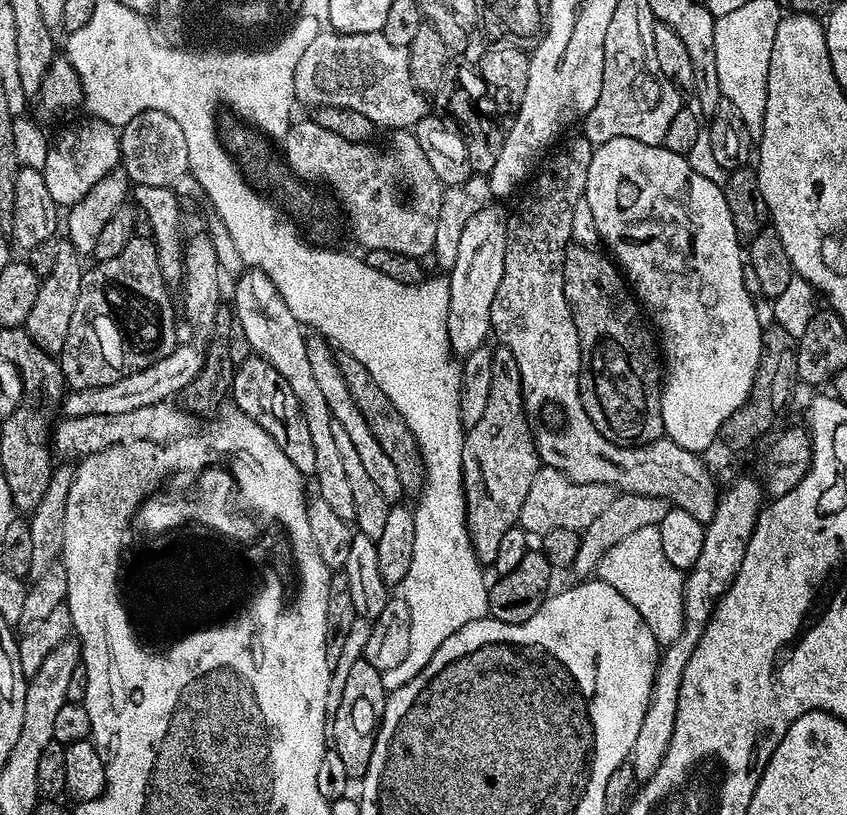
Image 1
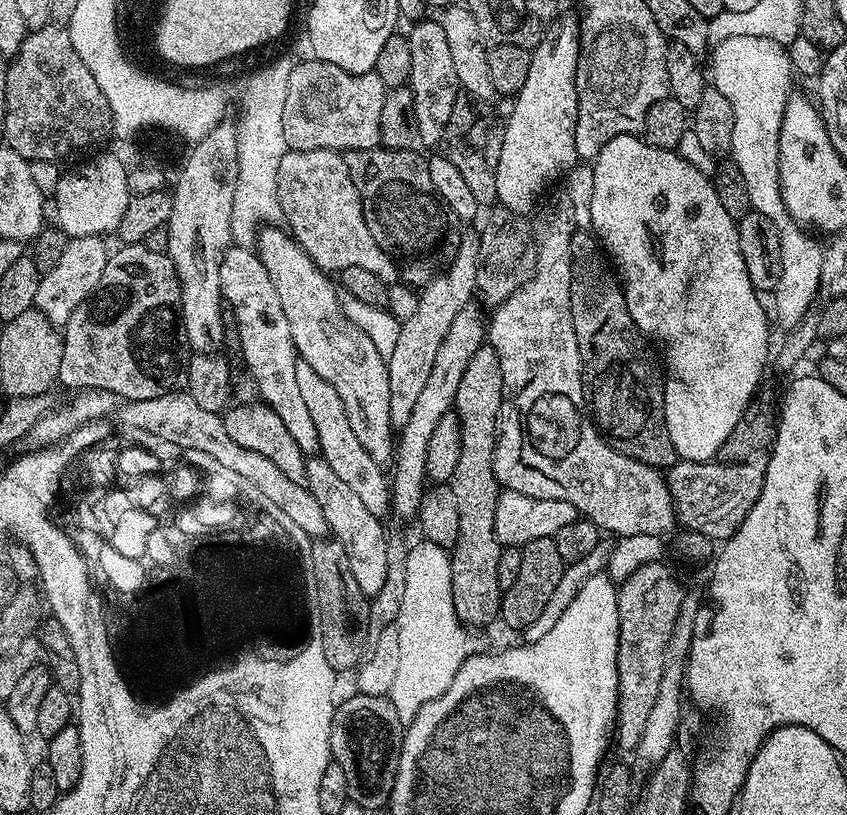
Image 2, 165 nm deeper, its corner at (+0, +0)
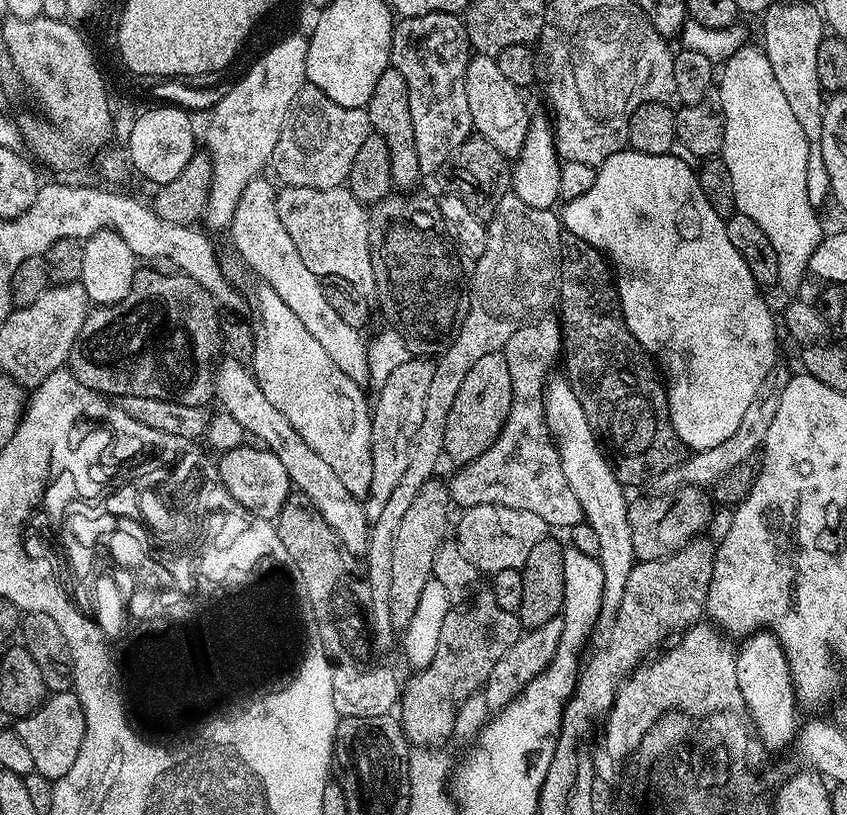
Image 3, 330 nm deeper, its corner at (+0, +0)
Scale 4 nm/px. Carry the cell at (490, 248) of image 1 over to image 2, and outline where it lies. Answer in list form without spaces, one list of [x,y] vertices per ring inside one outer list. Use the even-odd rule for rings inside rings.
[[[474,306],[464,307],[454,318],[450,330],[446,330],[446,338],[442,338],[442,346],[438,346],[438,358],[434,358],[434,368],[426,378],[426,386],[414,402],[414,410],[397,435],[394,446],[390,489],[392,491],[391,515],[400,520],[415,519],[420,508],[420,501],[426,491],[427,476],[425,474],[426,451],[430,437],[438,424],[438,419],[453,411],[456,403],[458,382],[462,382],[462,373],[466,371],[466,362],[474,358],[474,350],[478,350],[486,340],[486,320]]]

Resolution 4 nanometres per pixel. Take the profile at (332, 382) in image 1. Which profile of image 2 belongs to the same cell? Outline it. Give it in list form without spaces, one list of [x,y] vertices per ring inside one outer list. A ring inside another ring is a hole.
[[[264,226],[256,233],[255,251],[260,257],[262,266],[266,266],[266,274],[270,274],[270,282],[274,282],[274,290],[282,301],[282,310],[286,314],[286,323],[290,325],[290,338],[296,347],[296,355],[306,362],[319,374],[325,382],[330,382],[342,398],[342,406],[346,406],[346,419],[354,429],[354,435],[358,443],[374,462],[382,466],[393,463],[394,455],[394,429],[390,422],[390,378],[388,377],[388,361],[370,342],[367,334],[344,313],[341,297],[336,297],[338,288],[332,284],[323,268],[314,263],[304,252],[303,248],[292,239],[291,235],[283,227]]]

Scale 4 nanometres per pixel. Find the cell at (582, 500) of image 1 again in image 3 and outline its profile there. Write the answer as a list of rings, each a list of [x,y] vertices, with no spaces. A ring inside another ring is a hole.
[[[476,504],[473,508],[463,509],[459,513],[460,521],[455,521],[454,540],[459,544],[462,554],[474,564],[480,574],[491,574],[498,570],[523,569],[530,550],[538,542],[542,542],[549,535],[550,529],[538,514],[530,514],[530,510],[514,510],[510,506],[501,504]]]

